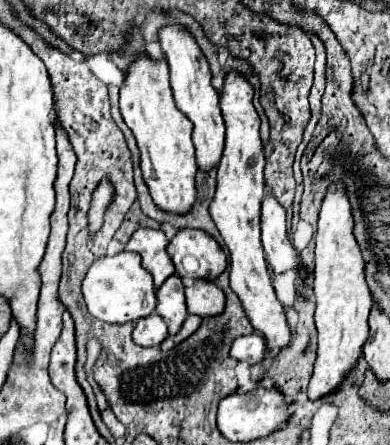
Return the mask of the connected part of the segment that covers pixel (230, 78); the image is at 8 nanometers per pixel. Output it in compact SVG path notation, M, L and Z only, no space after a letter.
M238 73L226 75L224 91L220 95L222 117L226 121L226 147L224 147L224 155L222 155L222 161L218 167L218 185L216 185L216 195L210 205L210 215L230 251L230 289L236 291L240 303L244 305L244 313L248 313L248 321L252 321L254 331L262 333L262 337L266 341L266 351L270 353L274 349L280 351L280 349L288 347L290 329L286 323L284 307L278 301L274 287L270 283L268 263L264 261L264 251L260 245L260 205L262 205L262 197L264 197L264 147L262 147L262 141L258 135L260 119L252 105L252 97L254 97L254 89L244 77L240 77Z

